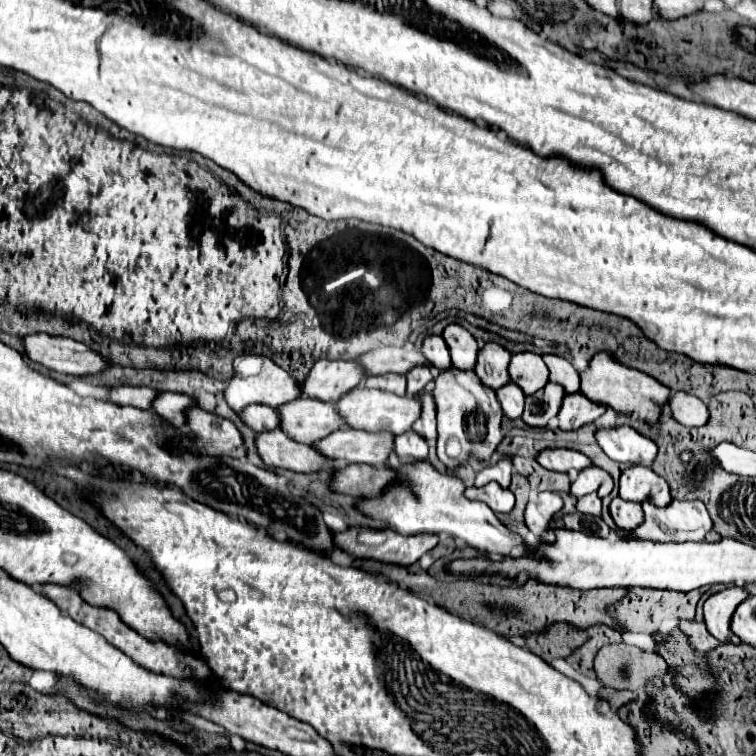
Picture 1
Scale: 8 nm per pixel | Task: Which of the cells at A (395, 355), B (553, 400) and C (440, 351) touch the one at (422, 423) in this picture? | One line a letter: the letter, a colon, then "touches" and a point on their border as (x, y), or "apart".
A: apart
B: apart
C: apart

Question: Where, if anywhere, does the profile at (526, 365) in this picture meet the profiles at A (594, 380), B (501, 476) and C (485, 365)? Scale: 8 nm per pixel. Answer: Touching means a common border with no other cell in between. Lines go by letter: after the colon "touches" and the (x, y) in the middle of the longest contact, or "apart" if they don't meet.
A: apart
B: apart
C: touches (507, 367)

